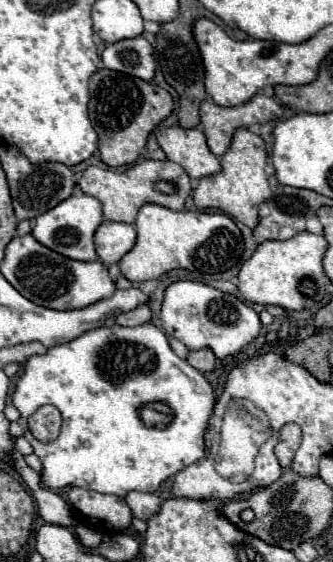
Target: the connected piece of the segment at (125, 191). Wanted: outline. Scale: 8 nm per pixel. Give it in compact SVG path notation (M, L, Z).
M141 161L125 171L111 171L99 167L87 167L79 179L79 187L85 195L91 195L101 201L103 217L109 221L133 223L137 211L145 203L157 203L173 211L181 211L187 195L191 193L189 175L183 171L181 165L171 161Z

